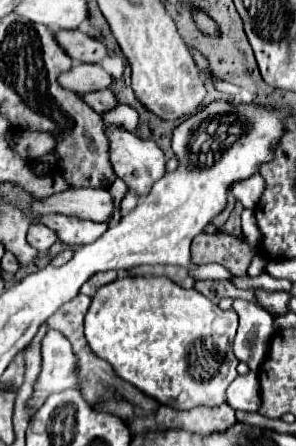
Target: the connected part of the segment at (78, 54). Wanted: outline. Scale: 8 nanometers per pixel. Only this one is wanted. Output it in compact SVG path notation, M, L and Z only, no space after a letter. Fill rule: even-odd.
M80 29L58 31L56 39L72 59L78 59L84 63L100 63L102 59L108 57L108 49L104 47L104 43L94 37L88 37Z

